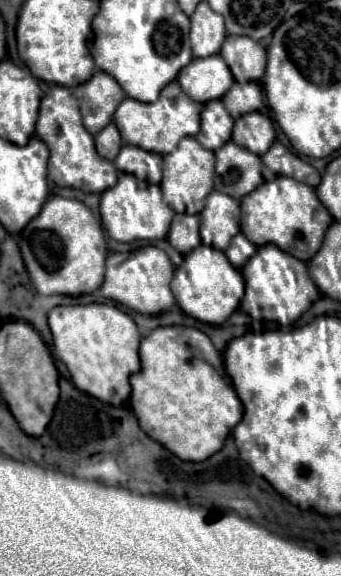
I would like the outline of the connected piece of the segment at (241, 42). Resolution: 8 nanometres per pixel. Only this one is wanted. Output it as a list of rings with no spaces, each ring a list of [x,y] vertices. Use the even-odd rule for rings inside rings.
[[[227,36],[219,54],[237,82],[257,82],[265,74],[267,50],[251,38]]]

